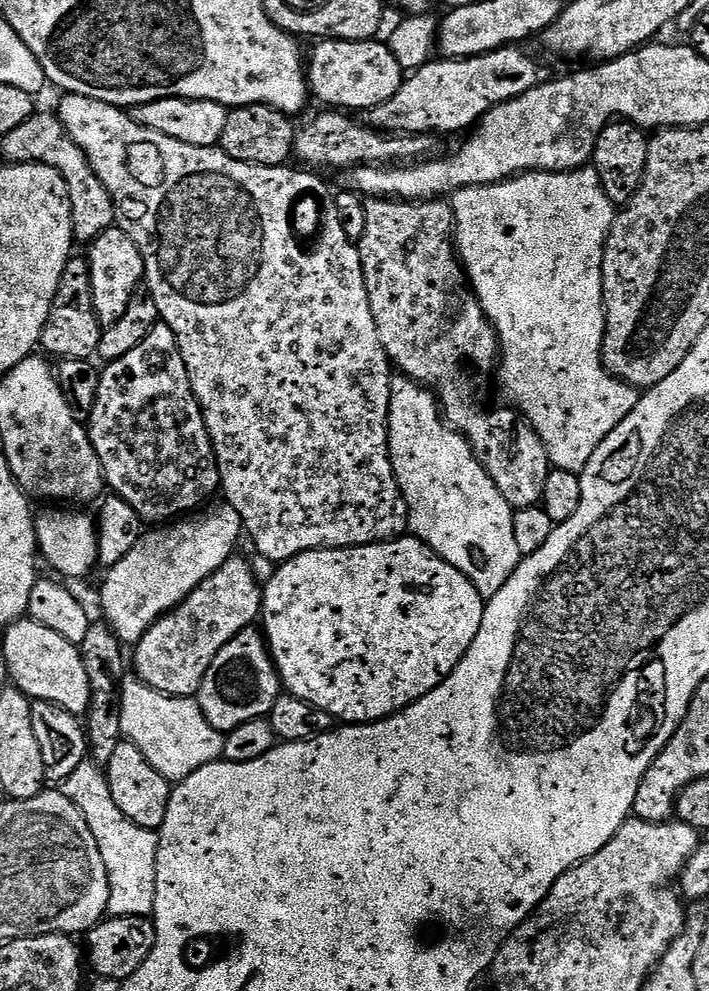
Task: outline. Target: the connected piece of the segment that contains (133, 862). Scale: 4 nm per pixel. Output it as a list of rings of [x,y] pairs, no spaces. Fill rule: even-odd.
[[[85,760],[78,770],[63,781],[60,791],[79,806],[86,818],[90,832],[98,842],[99,853],[106,864],[110,882],[110,902],[108,911],[111,917],[138,917],[151,915],[154,894],[157,892],[157,848],[159,835],[149,828],[138,827],[130,822],[122,810],[118,809],[110,792],[107,773],[95,761]]]

